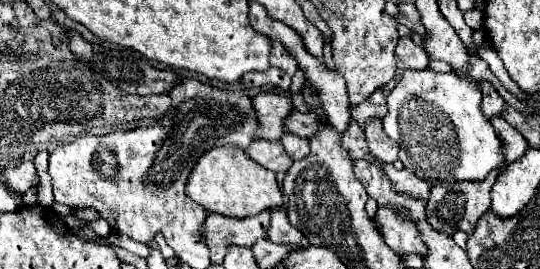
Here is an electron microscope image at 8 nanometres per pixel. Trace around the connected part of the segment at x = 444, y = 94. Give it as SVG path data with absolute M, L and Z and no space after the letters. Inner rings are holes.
M406 69L402 81L388 95L388 115L382 119L386 135L400 143L398 159L410 169L418 179L426 179L428 183L442 181L482 181L486 175L496 169L506 169L504 145L494 133L490 121L482 113L482 93L478 81L458 79L454 73L436 73L430 69L410 71Z

